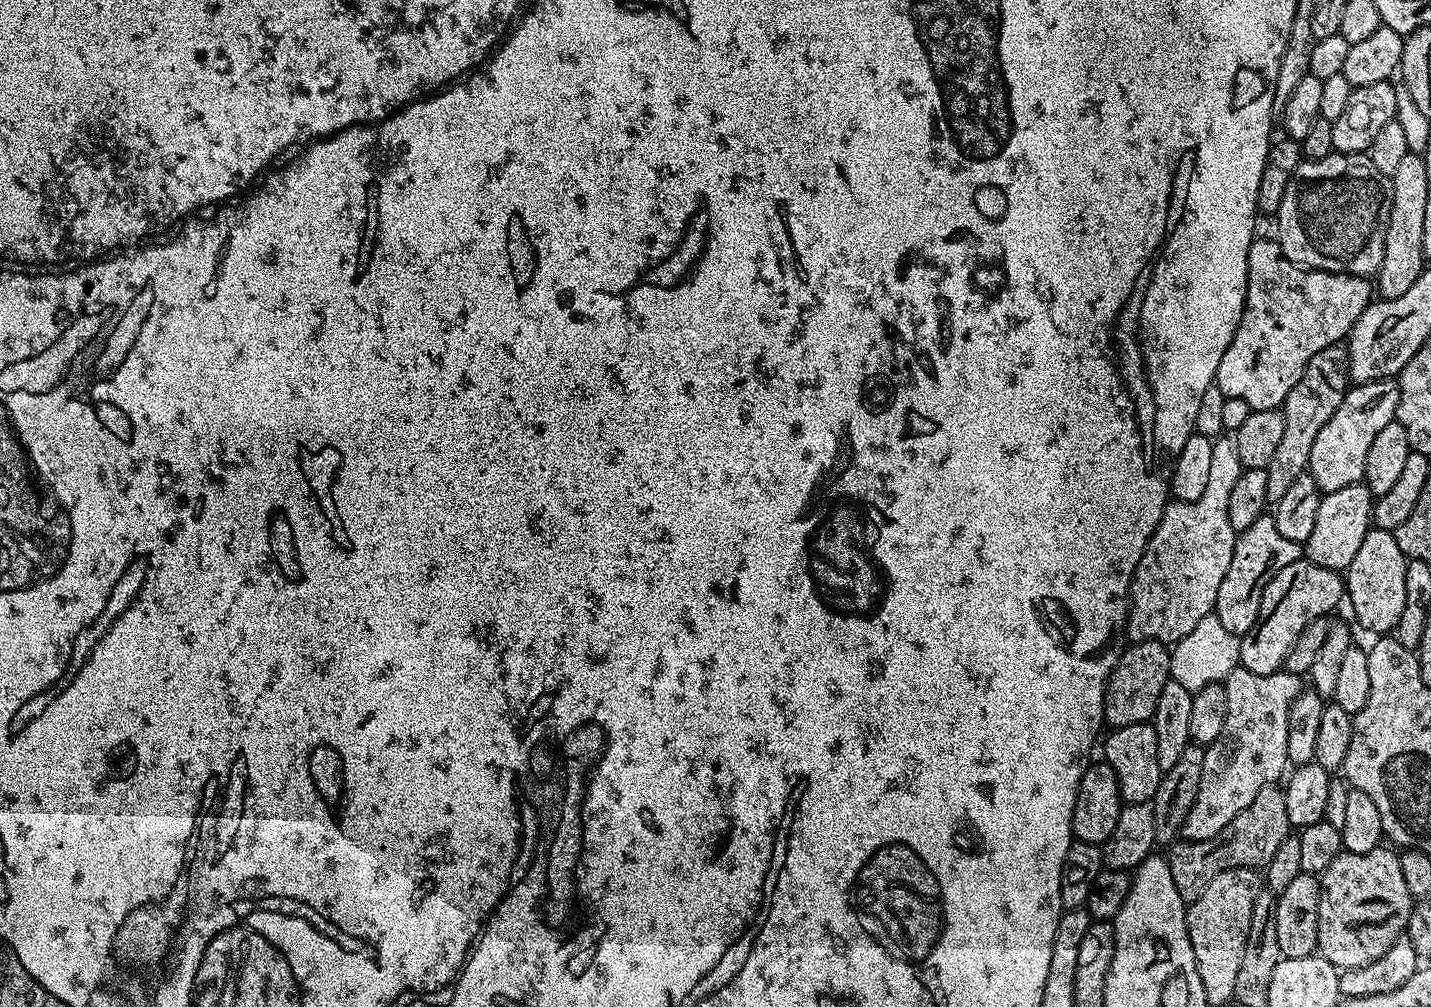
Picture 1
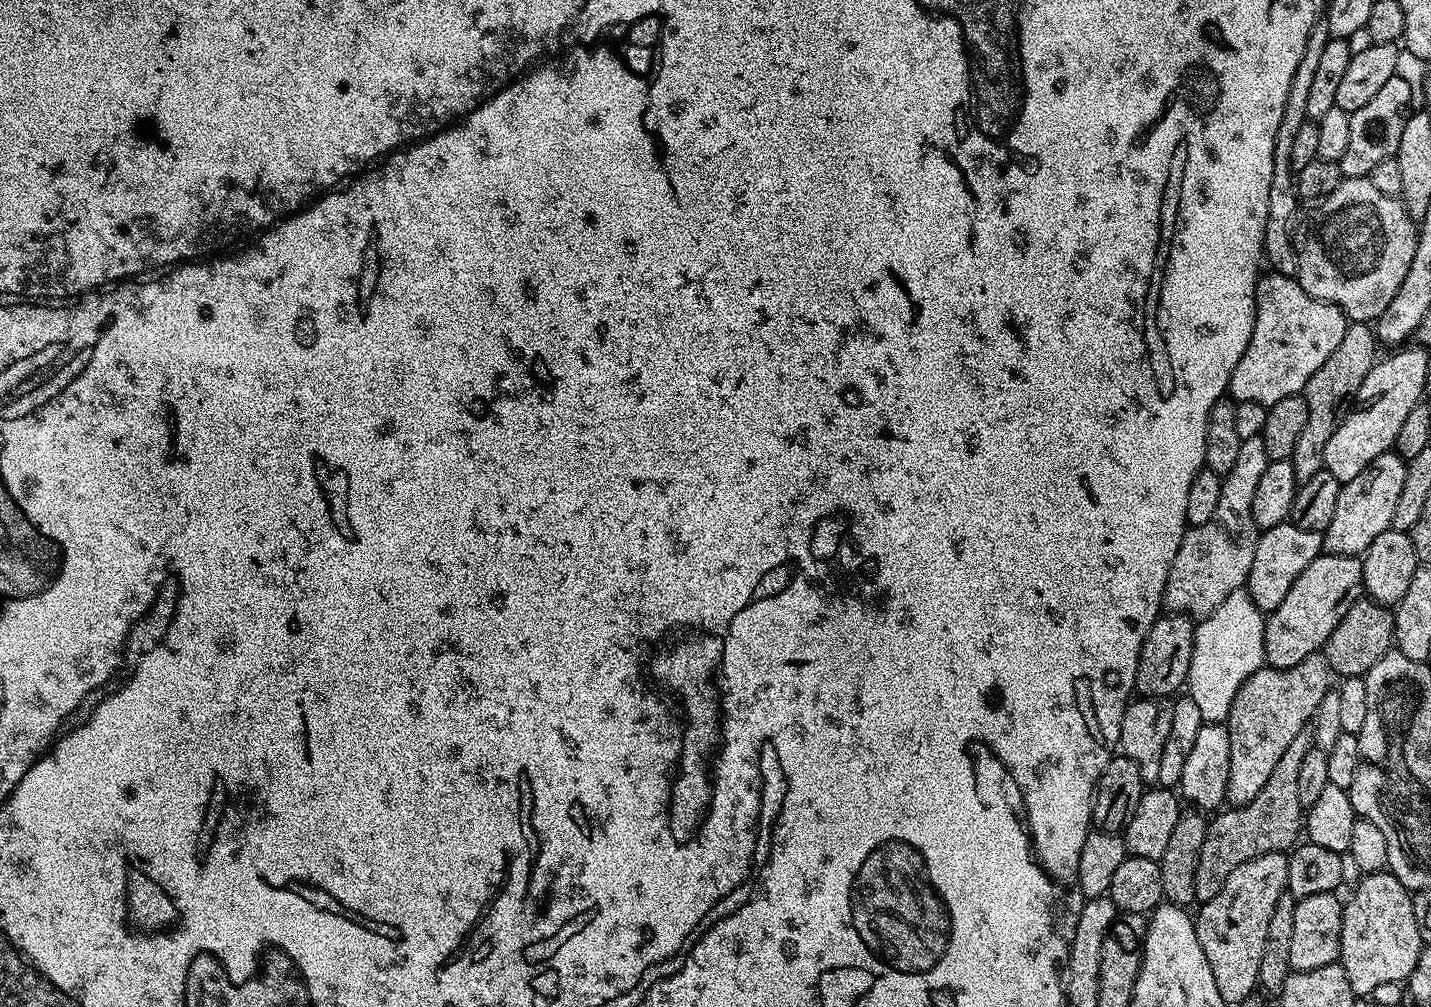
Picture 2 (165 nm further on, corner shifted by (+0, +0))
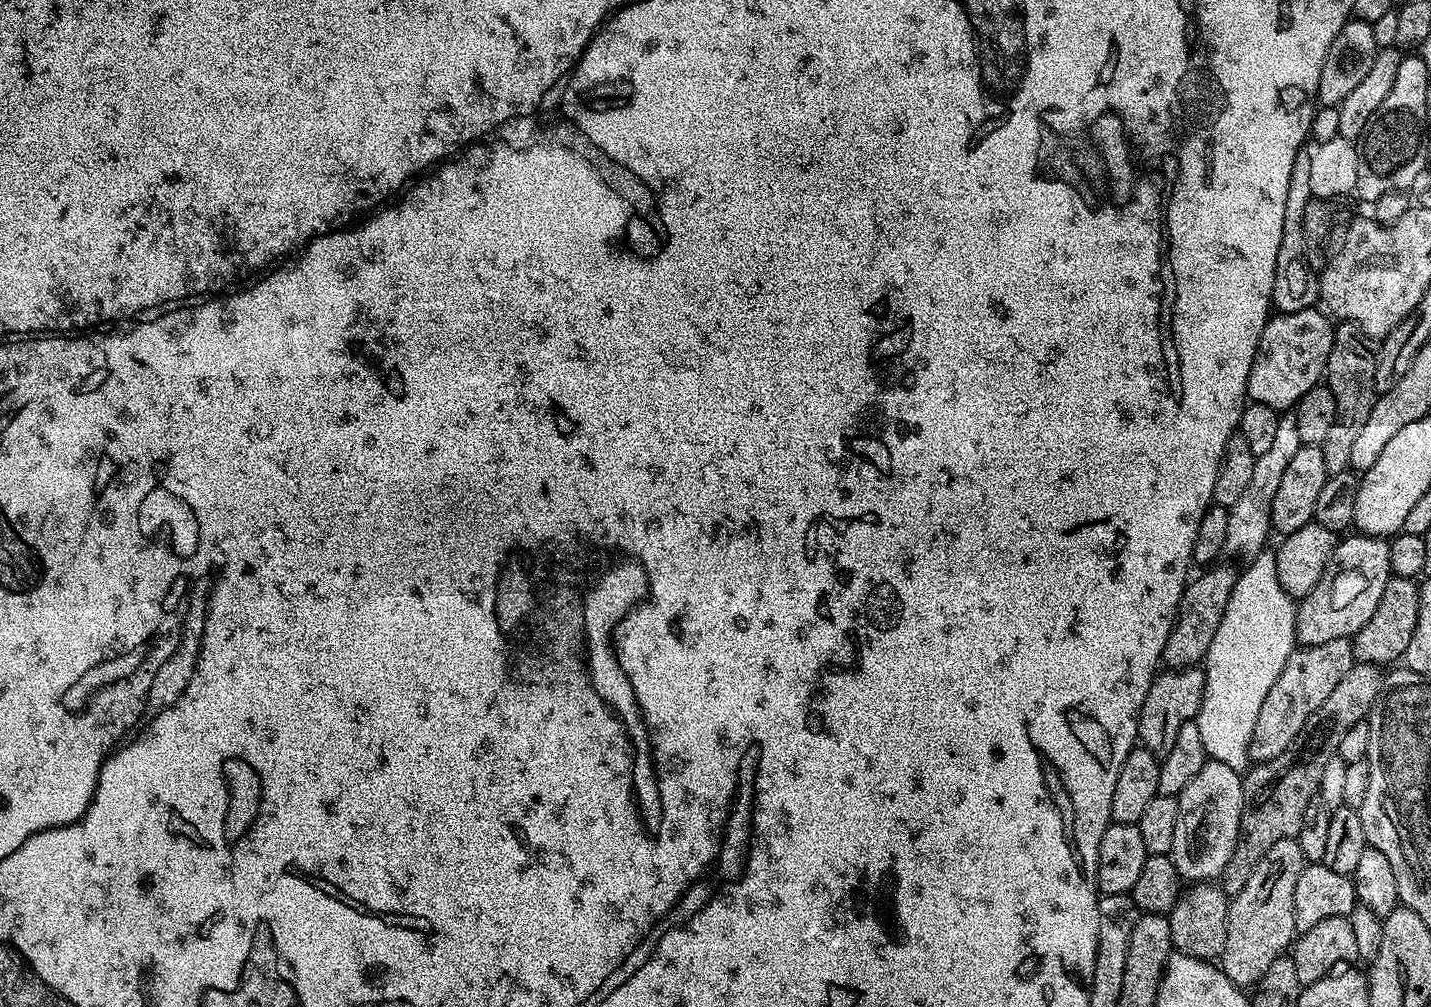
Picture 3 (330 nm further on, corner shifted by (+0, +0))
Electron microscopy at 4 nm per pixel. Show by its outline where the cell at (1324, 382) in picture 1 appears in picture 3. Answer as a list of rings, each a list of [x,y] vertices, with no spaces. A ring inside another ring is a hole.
[[[1340,322],[1335,325],[1326,369],[1326,383],[1334,394],[1336,421],[1334,426],[1330,426],[1330,434],[1326,434],[1320,444],[1329,476],[1349,471],[1350,449],[1354,446],[1356,435],[1362,430],[1366,418],[1370,418],[1370,410],[1378,395],[1374,382],[1376,353],[1373,337],[1366,335],[1357,324]]]

